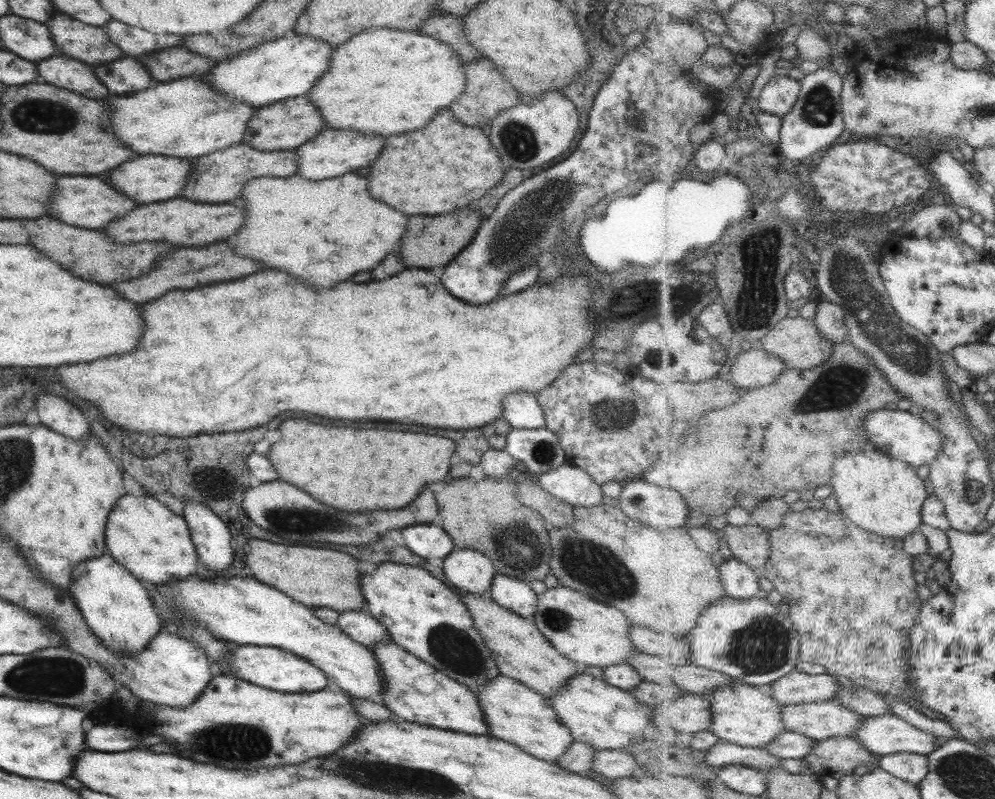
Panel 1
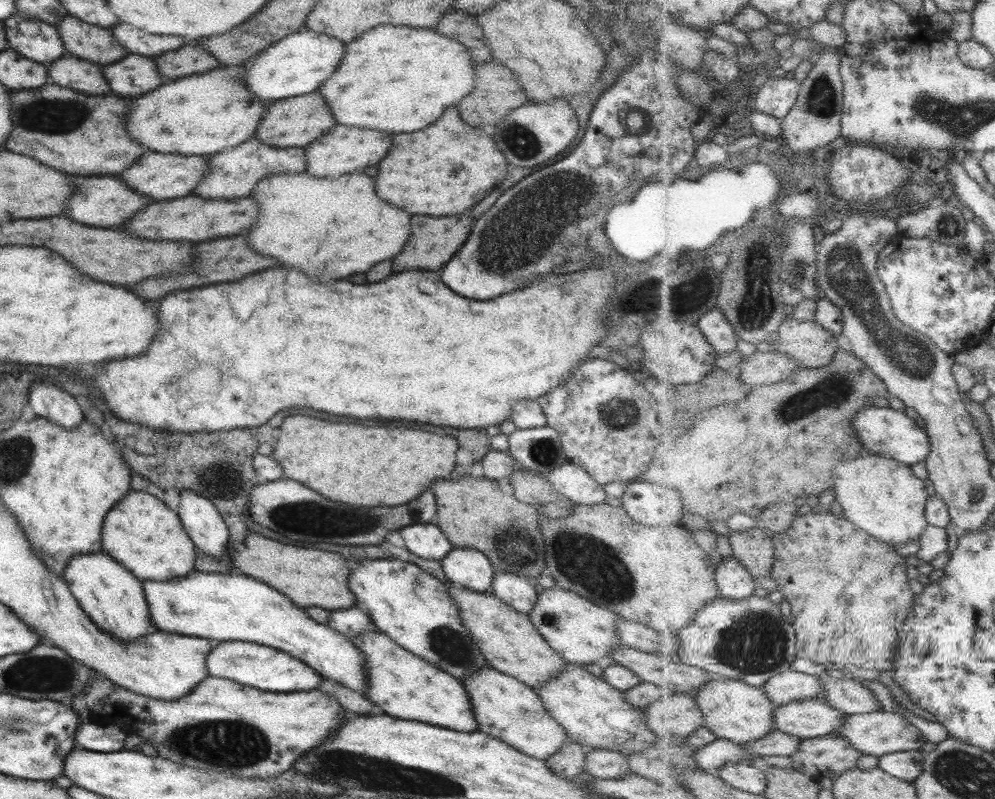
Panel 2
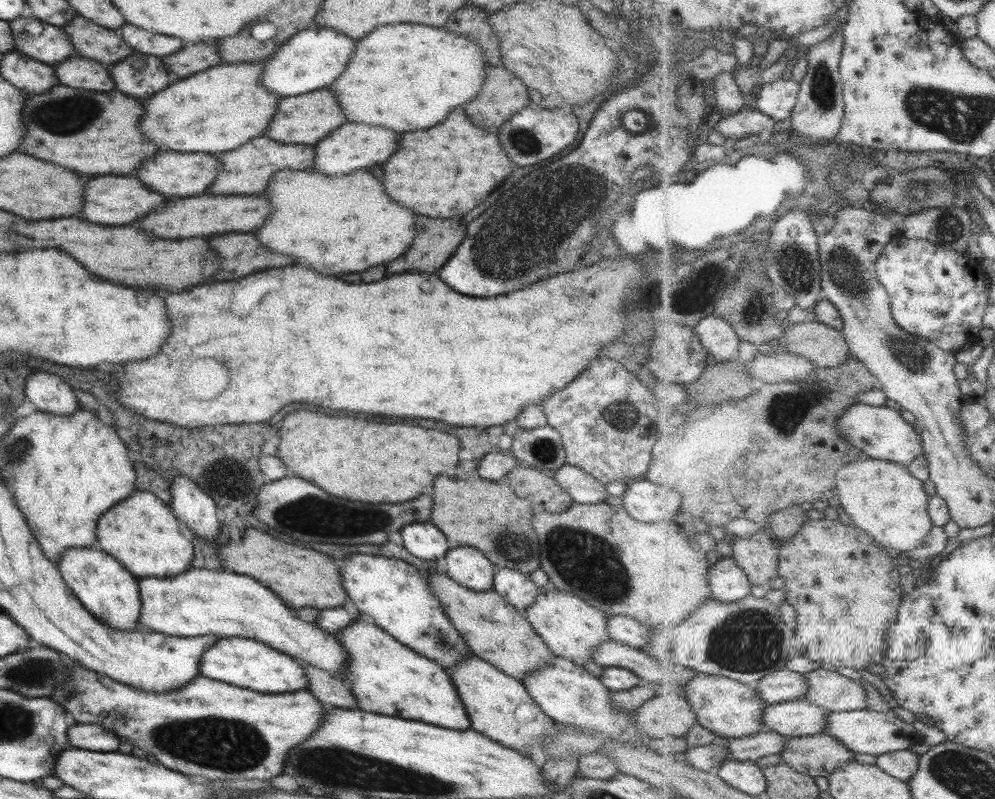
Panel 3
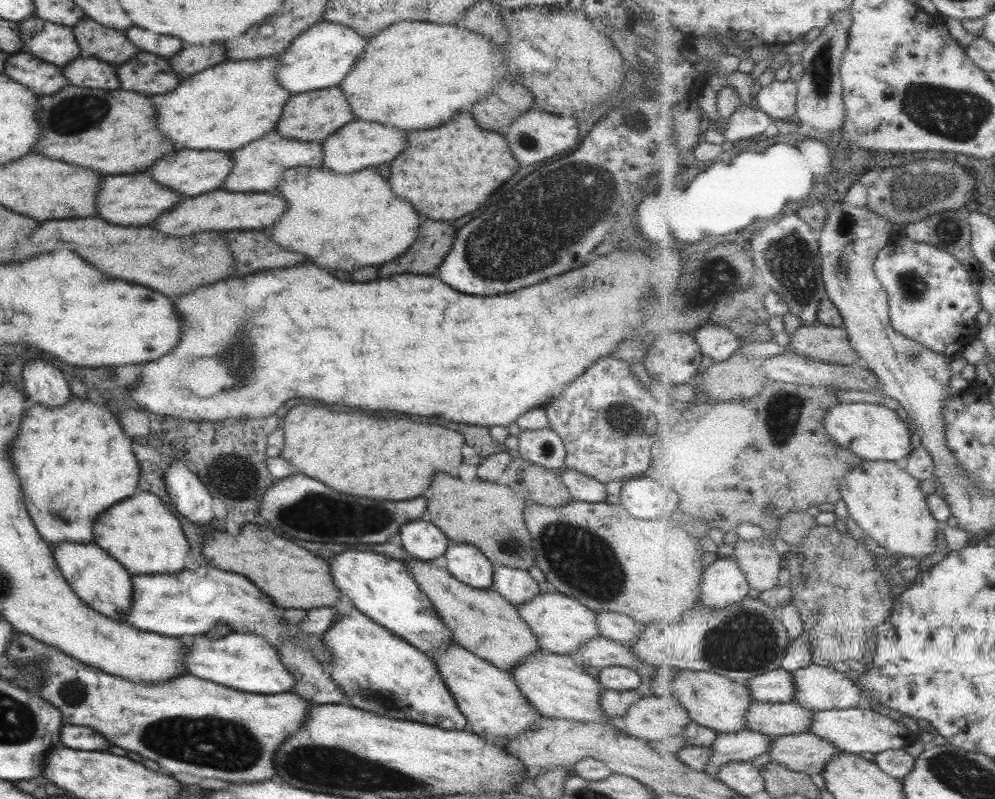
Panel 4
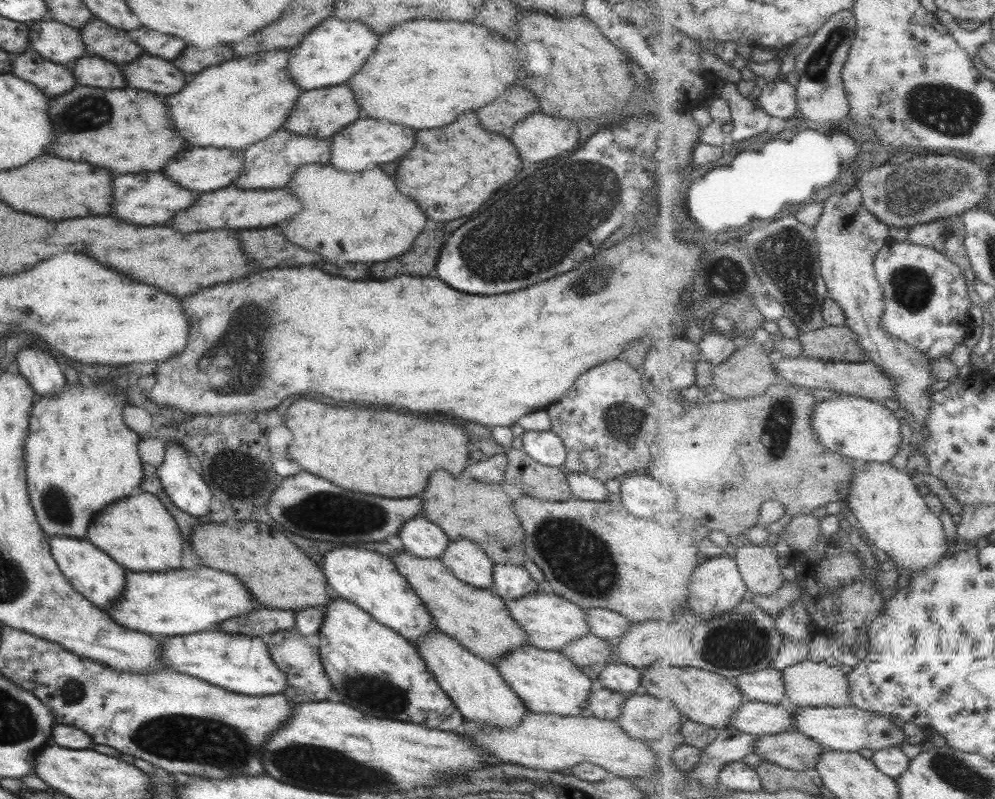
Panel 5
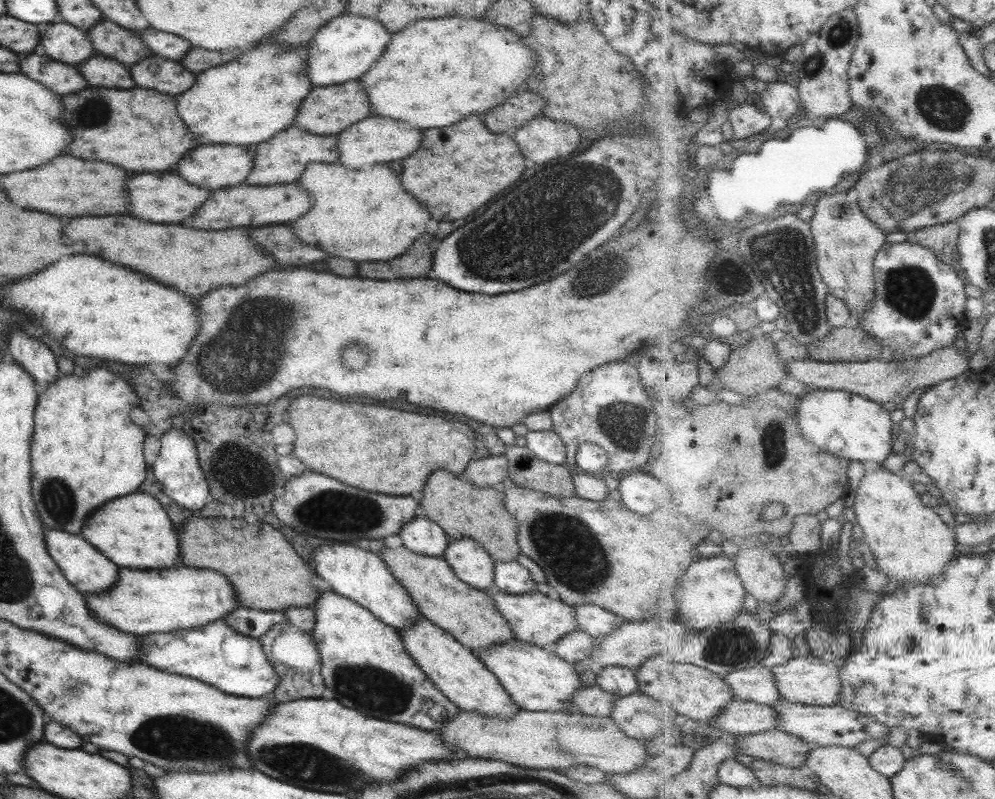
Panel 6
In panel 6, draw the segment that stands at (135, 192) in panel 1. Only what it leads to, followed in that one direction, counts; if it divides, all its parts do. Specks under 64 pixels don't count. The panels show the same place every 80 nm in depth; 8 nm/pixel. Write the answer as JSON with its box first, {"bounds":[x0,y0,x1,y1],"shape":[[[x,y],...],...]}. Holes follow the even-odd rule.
{"bounds":[175,144,255,191],"shape":[[[211,144],[211,146],[199,146],[191,150],[189,154],[179,160],[175,166],[175,172],[189,184],[201,186],[211,191],[215,189],[237,186],[244,182],[245,177],[251,172],[255,146],[235,146],[224,144]]]}

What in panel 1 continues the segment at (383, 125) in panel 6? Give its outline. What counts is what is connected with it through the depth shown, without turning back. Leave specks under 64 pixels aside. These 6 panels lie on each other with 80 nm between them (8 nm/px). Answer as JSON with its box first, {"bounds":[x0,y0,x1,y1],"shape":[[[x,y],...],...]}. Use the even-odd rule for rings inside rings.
{"bounds":[292,128,383,180],"shape":[[[322,128],[319,134],[292,151],[298,164],[297,175],[301,178],[307,178],[307,180],[323,180],[323,178],[335,178],[335,176],[347,174],[349,170],[371,164],[377,158],[381,148],[383,148],[381,136],[365,138],[363,134],[359,134],[355,130]]]}

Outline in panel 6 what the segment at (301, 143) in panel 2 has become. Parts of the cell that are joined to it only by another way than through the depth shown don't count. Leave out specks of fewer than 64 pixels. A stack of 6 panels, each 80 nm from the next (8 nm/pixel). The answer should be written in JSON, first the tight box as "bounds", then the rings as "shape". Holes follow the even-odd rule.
{"bounds":[291,82,371,135],"shape":[[[342,82],[338,85],[312,87],[309,95],[301,102],[295,121],[291,125],[316,135],[337,135],[371,114],[371,106],[367,102],[367,94],[363,94],[360,82]]]}

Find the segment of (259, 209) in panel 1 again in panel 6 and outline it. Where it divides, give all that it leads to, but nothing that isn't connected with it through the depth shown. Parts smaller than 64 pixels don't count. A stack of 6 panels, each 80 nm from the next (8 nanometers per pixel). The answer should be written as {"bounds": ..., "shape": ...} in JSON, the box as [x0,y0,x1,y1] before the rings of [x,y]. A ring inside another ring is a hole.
{"bounds":[291,163,431,262],"shape":[[[309,163],[301,173],[299,184],[311,194],[315,206],[291,224],[293,234],[329,256],[355,262],[391,260],[405,254],[431,218],[427,210],[403,190],[399,176],[383,164],[363,172],[333,164]]]}

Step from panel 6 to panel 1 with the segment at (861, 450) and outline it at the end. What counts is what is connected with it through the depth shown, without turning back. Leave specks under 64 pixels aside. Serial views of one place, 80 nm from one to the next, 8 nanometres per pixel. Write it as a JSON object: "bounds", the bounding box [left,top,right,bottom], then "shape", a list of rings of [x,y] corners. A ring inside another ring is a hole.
{"bounds":[864,409,944,468],"shape":[[[875,409],[867,415],[864,422],[869,444],[877,450],[891,455],[913,465],[915,468],[930,465],[941,454],[944,445],[944,434],[938,429],[923,421],[919,414],[903,410]]]}

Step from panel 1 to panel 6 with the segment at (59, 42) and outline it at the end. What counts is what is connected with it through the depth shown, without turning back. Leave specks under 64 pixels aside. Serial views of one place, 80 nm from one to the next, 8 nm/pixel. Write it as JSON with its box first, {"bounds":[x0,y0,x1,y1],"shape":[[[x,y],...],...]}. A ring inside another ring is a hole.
{"bounds":[87,19,152,67],"shape":[[[102,19],[87,31],[95,54],[111,58],[128,67],[147,58],[152,52],[134,31]]]}

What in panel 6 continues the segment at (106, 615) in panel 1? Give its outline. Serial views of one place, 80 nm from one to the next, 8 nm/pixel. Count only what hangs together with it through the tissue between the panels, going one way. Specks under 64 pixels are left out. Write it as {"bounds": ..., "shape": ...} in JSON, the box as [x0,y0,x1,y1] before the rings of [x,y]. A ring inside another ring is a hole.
{"bounds":[44,528,117,596],"shape":[[[44,528],[44,543],[47,554],[55,561],[57,569],[67,580],[81,594],[89,593],[97,596],[97,593],[111,590],[115,576],[117,576],[117,566],[113,562],[109,562],[107,558],[103,558],[91,544],[87,544],[81,536],[77,534],[67,534],[62,530],[55,530],[52,528]]]}

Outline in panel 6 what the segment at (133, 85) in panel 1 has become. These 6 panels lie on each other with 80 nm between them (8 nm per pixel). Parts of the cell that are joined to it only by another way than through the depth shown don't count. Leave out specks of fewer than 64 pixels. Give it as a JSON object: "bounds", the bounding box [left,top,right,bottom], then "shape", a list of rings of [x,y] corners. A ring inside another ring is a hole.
{"bounds":[127,54,195,94],"shape":[[[153,54],[127,69],[137,87],[165,94],[183,94],[183,90],[189,90],[195,80],[195,74],[185,70],[179,62]]]}

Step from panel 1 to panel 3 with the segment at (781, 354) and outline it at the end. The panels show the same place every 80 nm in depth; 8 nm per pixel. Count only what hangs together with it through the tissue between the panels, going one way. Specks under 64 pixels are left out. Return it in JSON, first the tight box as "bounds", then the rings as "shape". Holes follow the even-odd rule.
{"bounds":[782,320,851,368],"shape":[[[817,320],[785,324],[782,349],[804,356],[824,368],[847,362],[851,353],[842,331]]]}

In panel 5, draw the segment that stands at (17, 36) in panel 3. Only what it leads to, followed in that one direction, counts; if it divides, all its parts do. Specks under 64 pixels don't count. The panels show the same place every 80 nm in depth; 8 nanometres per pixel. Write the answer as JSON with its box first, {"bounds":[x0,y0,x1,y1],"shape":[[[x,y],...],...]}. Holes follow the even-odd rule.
{"bounds":[29,18,84,67],"shape":[[[49,18],[34,21],[29,26],[30,48],[39,56],[68,67],[83,57],[84,44],[78,29]]]}

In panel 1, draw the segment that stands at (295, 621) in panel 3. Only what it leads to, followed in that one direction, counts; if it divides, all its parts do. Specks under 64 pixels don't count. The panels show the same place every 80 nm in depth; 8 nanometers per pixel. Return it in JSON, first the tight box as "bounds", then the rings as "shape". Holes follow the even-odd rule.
{"bounds":[147,575,382,702],"shape":[[[208,575],[204,576],[203,578],[188,577],[186,580],[184,579],[168,585],[147,585],[147,590],[151,594],[151,603],[153,603],[153,607],[156,609],[157,616],[161,620],[162,626],[163,620],[168,618],[169,610],[179,611],[179,613],[186,614],[186,616],[194,618],[194,620],[196,620],[196,624],[198,624],[198,626],[202,626],[204,630],[207,630],[207,633],[211,633],[215,639],[225,641],[232,645],[269,646],[274,647],[275,649],[288,650],[288,652],[291,654],[306,660],[309,664],[315,666],[315,668],[318,668],[326,676],[326,680],[331,680],[331,682],[336,684],[343,693],[354,696],[355,698],[371,700],[371,702],[376,702],[380,698],[380,694],[382,693],[382,678],[380,678],[378,664],[376,664],[373,654],[371,654],[367,648],[359,645],[357,642],[351,641],[351,639],[349,639],[347,635],[343,634],[343,632],[336,626],[321,622],[317,617],[314,616],[311,608],[301,606],[301,604],[293,602],[291,598],[287,598],[285,594],[279,594],[279,590],[275,590],[275,588],[271,588],[271,586],[265,586],[265,584],[261,584],[261,582],[257,582],[257,580],[253,580],[253,578],[249,577],[237,578],[237,576],[235,576],[235,578],[223,578],[223,580],[221,580],[221,578]]]}

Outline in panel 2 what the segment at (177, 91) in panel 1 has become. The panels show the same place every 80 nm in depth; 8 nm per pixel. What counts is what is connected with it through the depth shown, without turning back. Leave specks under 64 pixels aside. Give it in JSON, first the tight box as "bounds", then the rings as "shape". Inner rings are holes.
{"bounds":[127,66,269,157],"shape":[[[218,66],[215,70],[208,70],[207,72],[203,72],[203,74],[194,74],[187,76],[187,78],[183,77],[175,80],[164,81],[163,84],[158,86],[153,92],[135,98],[135,102],[129,104],[129,116],[127,116],[127,130],[131,132],[131,140],[143,144],[145,148],[149,148],[149,150],[153,150],[153,152],[161,152],[161,154],[175,154],[175,152],[177,152],[177,154],[183,154],[183,156],[185,156],[185,154],[189,154],[189,156],[193,154],[193,156],[201,155],[208,157],[220,153],[221,151],[229,151],[231,148],[235,148],[238,144],[250,139],[253,137],[253,134],[255,134],[259,120],[261,120],[261,117],[265,116],[269,104],[265,104],[264,102],[261,102],[259,98],[251,96],[251,92],[247,90],[247,87],[240,79],[240,72],[242,72],[242,68],[239,66]]]}

